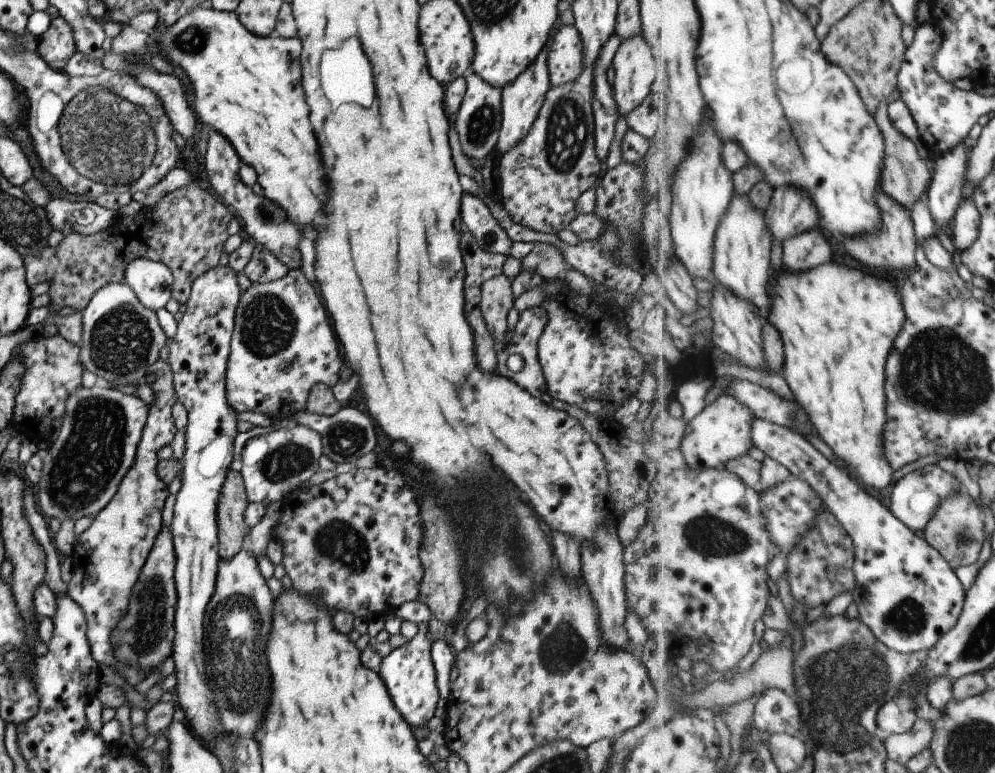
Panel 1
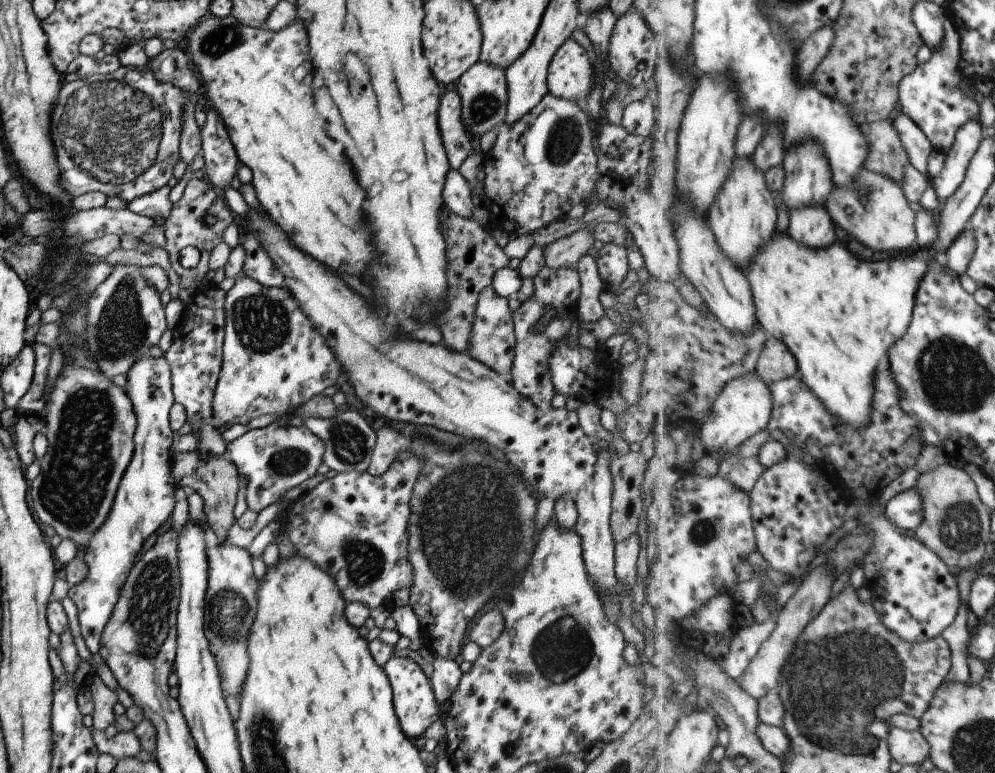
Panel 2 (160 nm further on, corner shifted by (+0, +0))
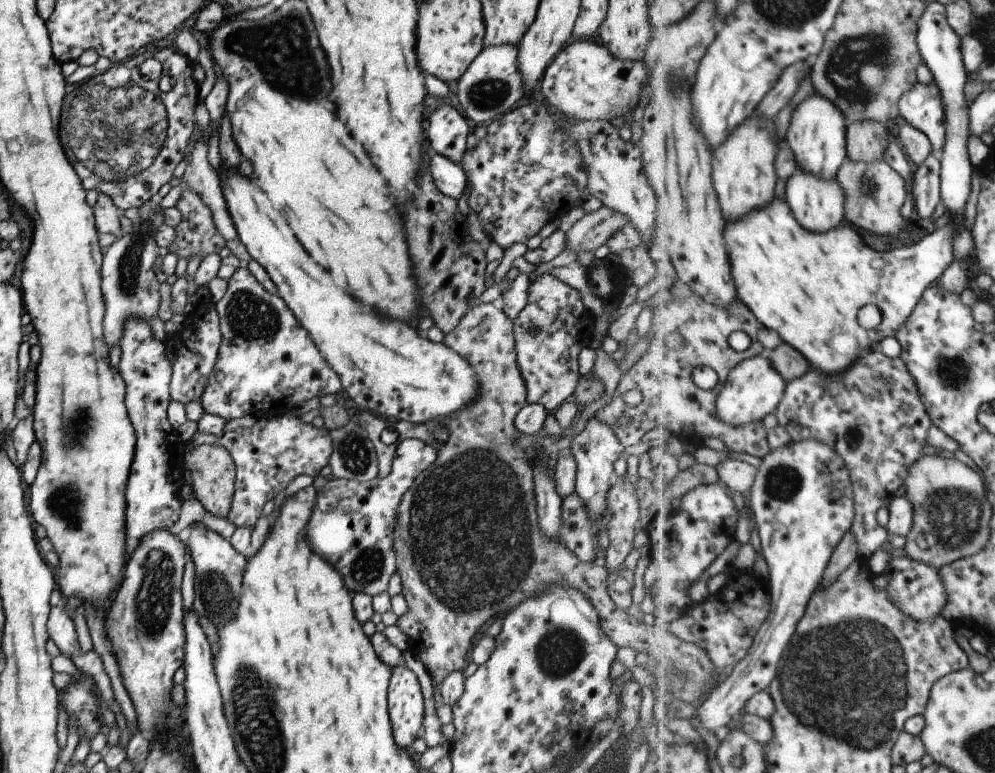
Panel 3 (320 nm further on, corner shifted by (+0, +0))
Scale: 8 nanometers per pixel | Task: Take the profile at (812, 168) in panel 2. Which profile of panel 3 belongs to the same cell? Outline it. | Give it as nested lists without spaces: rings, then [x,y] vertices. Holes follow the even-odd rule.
[[[813,94],[795,108],[785,144],[793,149],[797,162],[803,166],[805,172],[813,172],[823,178],[833,178],[837,176],[841,164],[849,158],[848,125],[844,112],[838,106],[835,106],[831,100],[823,98],[821,94]]]

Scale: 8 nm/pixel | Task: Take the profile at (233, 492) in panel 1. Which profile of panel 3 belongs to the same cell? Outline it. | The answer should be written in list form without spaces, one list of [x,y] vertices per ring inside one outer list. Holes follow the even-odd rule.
[[[204,444],[191,448],[182,456],[183,469],[189,472],[191,488],[199,504],[213,516],[223,519],[227,514],[234,491],[234,464],[229,452],[221,445]]]

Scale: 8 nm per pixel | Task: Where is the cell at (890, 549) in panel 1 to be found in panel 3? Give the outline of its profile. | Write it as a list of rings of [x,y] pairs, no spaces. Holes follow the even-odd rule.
[[[907,553],[903,558],[891,558],[889,566],[883,573],[888,579],[887,592],[893,602],[910,617],[919,622],[935,619],[943,614],[948,606],[948,590],[944,581],[940,579],[939,570],[931,565],[926,565],[913,560]]]

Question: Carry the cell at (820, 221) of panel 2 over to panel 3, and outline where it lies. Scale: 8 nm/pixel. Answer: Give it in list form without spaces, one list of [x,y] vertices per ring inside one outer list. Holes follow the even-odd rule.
[[[799,172],[790,176],[786,183],[786,196],[789,206],[793,208],[797,220],[805,224],[809,230],[829,230],[835,224],[841,224],[845,218],[847,196],[844,188],[837,182],[837,178],[825,180],[819,176],[813,176],[809,172]]]

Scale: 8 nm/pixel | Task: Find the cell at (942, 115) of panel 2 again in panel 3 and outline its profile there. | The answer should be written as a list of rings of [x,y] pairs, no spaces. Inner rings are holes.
[[[933,81],[924,85],[918,82],[900,100],[901,121],[912,124],[929,137],[932,154],[941,158],[946,143],[947,121],[942,94]]]

